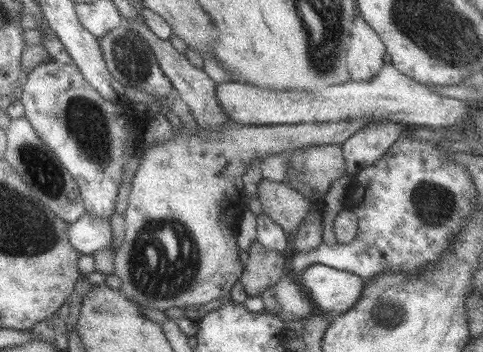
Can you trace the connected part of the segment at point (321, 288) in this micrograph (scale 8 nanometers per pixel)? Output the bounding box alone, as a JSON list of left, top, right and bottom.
[298,263,364,313]

